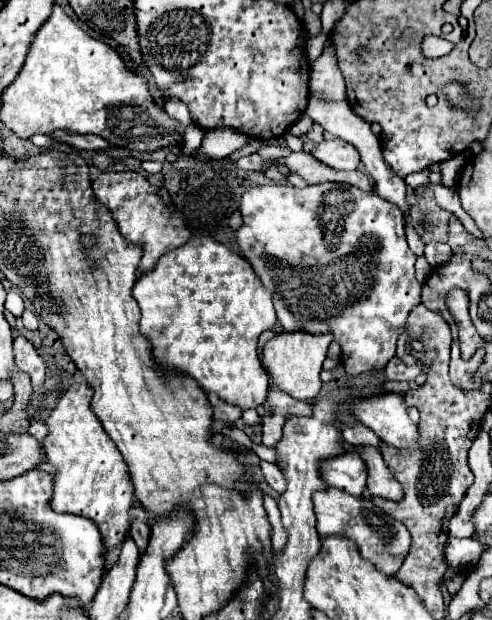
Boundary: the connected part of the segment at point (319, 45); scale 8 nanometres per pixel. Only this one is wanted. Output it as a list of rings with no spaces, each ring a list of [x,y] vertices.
[[[324,33],[306,41],[306,55],[310,57],[310,61],[318,59],[318,55],[320,55],[322,49],[324,49],[324,41],[326,41],[326,35],[324,35]]]

